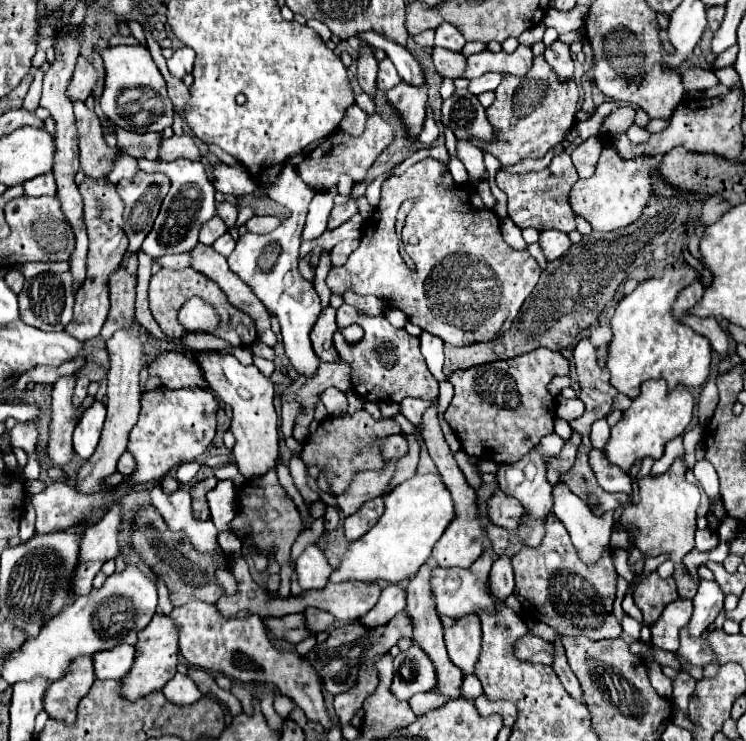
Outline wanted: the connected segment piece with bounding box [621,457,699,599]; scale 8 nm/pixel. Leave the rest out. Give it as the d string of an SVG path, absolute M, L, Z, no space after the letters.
M677 457L665 473L641 479L639 481L641 501L639 505L629 505L623 509L621 523L639 527L637 547L641 551L646 551L648 557L667 554L667 557L675 563L675 573L672 577L675 580L679 597L691 599L697 593L699 581L689 575L682 558L695 547L693 533L695 533L695 511L699 503L699 491L697 491L697 485L687 483L685 471L687 467L685 467L683 457Z

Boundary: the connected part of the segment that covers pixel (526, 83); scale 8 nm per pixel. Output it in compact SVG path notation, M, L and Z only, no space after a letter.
M535 57L531 71L523 79L505 75L495 95L495 103L487 107L487 119L493 123L493 131L497 131L497 141L477 143L477 147L493 153L505 167L513 167L521 159L541 159L553 145L565 139L565 131L575 123L577 85L573 81L559 83L543 57Z

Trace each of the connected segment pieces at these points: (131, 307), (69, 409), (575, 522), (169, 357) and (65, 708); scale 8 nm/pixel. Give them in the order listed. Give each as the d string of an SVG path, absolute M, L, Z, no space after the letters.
M125 267L113 271L109 281L109 297L111 297L111 311L101 329L101 337L109 341L115 331L129 329L135 323L135 285L137 279L131 277Z
M75 375L61 377L53 385L53 413L51 413L51 441L49 441L49 457L55 465L67 467L73 459L71 435L75 431L75 415L81 415L89 403L83 403L79 411L73 409L71 397L75 387Z
M563 483L553 487L553 499L553 513L567 527L581 561L597 563L597 559L609 551L613 513L605 513L601 517L593 515L591 509Z
M161 353L149 367L149 373L159 375L163 385L169 389L207 387L205 377L201 375L201 367L197 367L197 359L181 353Z
M81 657L73 663L73 671L65 675L65 679L57 679L45 691L45 705L43 709L51 719L63 723L75 723L75 711L83 695L91 689L95 681L93 661L91 657Z

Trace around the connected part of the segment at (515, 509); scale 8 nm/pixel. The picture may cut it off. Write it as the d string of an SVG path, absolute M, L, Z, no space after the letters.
M497 491L489 497L487 501L487 517L491 523L503 527L503 529L509 529L509 531L515 531L521 517L523 517L525 509L523 505L513 499L511 495L505 495L503 491Z

